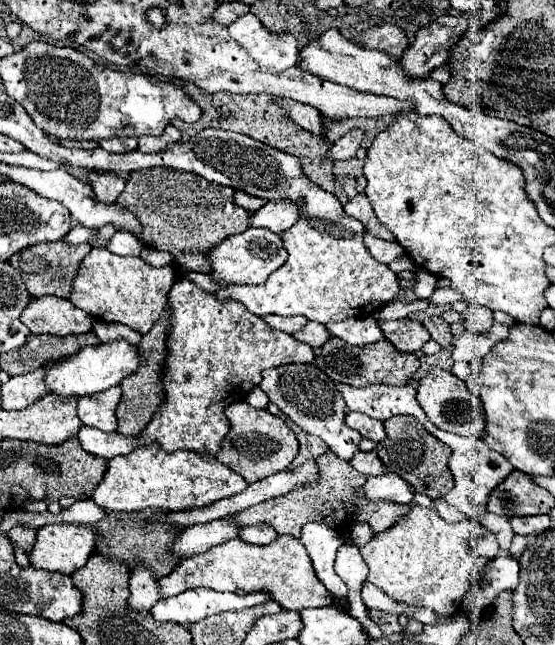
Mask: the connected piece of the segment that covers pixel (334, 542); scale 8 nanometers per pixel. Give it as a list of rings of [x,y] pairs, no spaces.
[[[310,522],[304,525],[300,541],[306,547],[318,579],[334,597],[346,597],[348,588],[337,576],[334,563],[338,548],[344,543],[342,534],[325,524]]]

